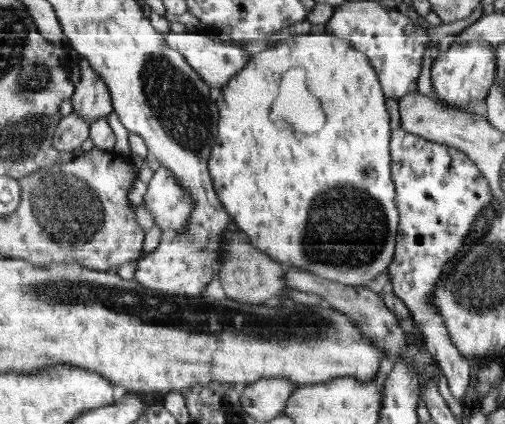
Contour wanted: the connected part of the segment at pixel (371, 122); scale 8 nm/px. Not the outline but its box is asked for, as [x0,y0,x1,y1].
[210,30,400,286]

